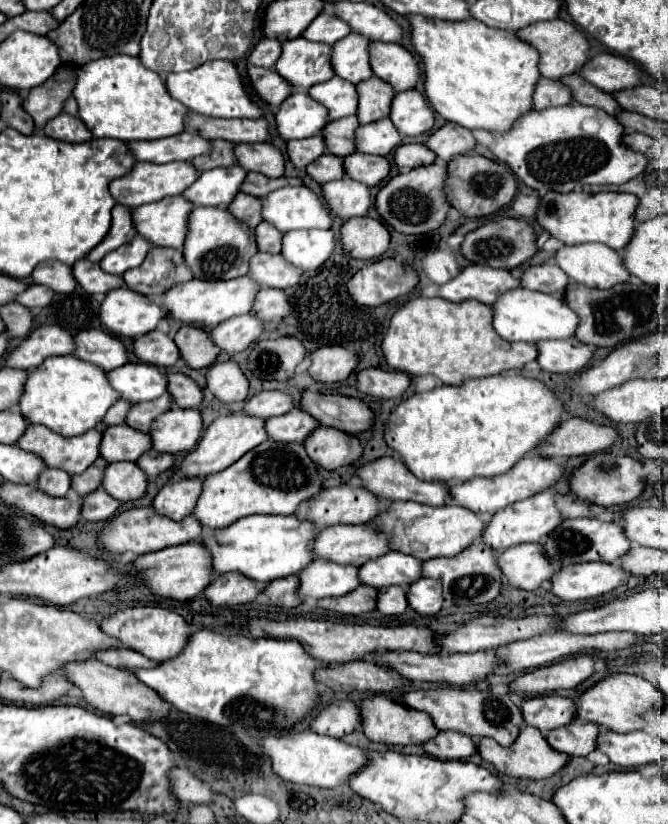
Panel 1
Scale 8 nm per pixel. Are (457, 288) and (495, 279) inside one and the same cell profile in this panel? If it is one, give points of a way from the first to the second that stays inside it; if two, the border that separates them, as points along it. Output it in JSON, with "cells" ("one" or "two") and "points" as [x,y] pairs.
{"cells":"one","points":[[459,280]]}

